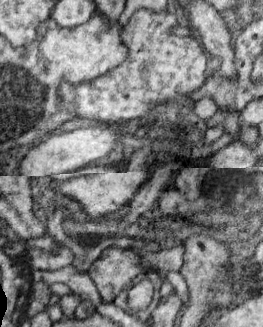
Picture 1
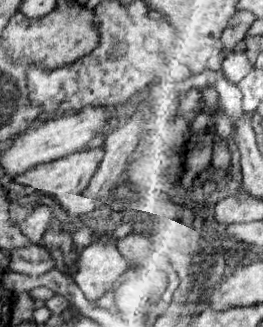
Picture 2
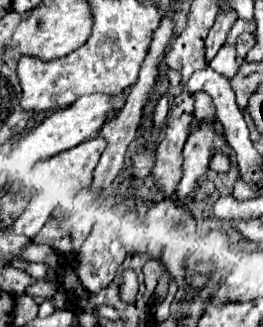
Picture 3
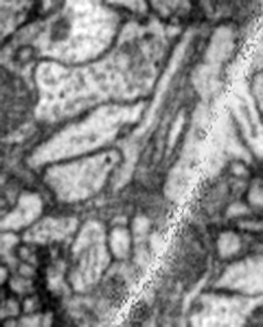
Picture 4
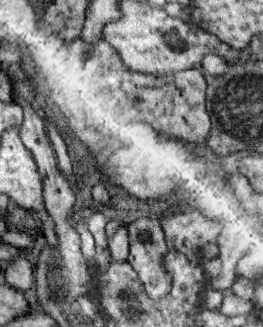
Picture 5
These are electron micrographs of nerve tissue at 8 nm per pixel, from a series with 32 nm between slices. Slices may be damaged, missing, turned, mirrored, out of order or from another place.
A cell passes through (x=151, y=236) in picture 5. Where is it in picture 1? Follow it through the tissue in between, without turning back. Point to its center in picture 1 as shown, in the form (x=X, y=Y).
(x=116, y=268)

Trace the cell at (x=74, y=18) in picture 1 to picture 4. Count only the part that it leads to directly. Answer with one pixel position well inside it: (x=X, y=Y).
(x=47, y=3)

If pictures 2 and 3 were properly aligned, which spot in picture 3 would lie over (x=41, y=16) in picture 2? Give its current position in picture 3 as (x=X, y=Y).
(x=30, y=13)

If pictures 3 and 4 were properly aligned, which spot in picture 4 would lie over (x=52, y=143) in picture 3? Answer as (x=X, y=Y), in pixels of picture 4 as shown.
(x=64, y=150)

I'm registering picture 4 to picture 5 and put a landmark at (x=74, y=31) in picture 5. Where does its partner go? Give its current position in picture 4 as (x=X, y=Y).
(x=158, y=10)

